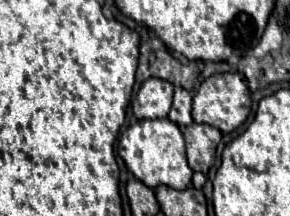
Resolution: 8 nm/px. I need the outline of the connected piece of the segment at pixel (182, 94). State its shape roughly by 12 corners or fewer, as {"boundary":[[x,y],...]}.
{"boundary":[[176,88],[168,118],[180,128],[192,124],[192,96]]}

